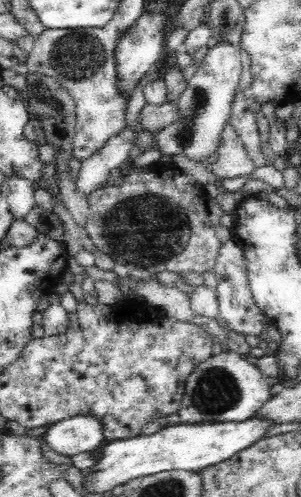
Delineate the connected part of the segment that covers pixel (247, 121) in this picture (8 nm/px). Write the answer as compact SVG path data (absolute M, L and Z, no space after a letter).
M241 90L236 93L236 99L232 103L232 115L230 125L236 130L243 146L246 148L247 158L255 169L266 165L266 155L262 153L262 139L260 129L252 112L245 107L245 99Z

